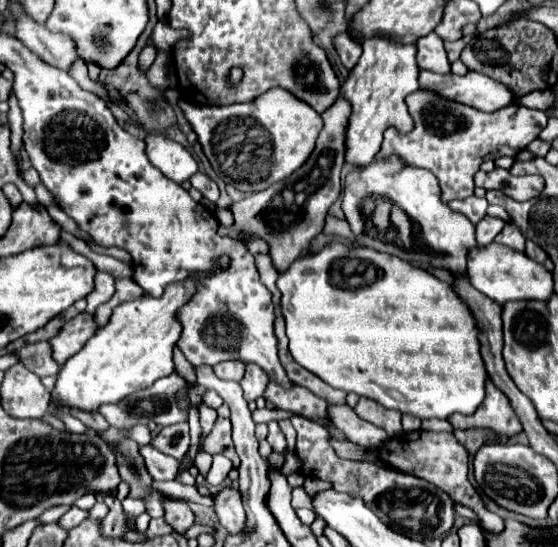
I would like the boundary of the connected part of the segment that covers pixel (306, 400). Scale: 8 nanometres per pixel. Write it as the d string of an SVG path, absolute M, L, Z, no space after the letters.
M269 382L263 398L269 400L271 406L275 406L275 408L281 408L281 410L305 416L311 422L323 424L331 432L331 438L335 438L337 442L347 442L347 438L341 434L341 430L337 430L329 422L327 412L325 412L325 400L321 400L319 396L313 396L313 392L309 392L307 388L303 388L299 384L291 384L291 388L283 388L277 382Z

